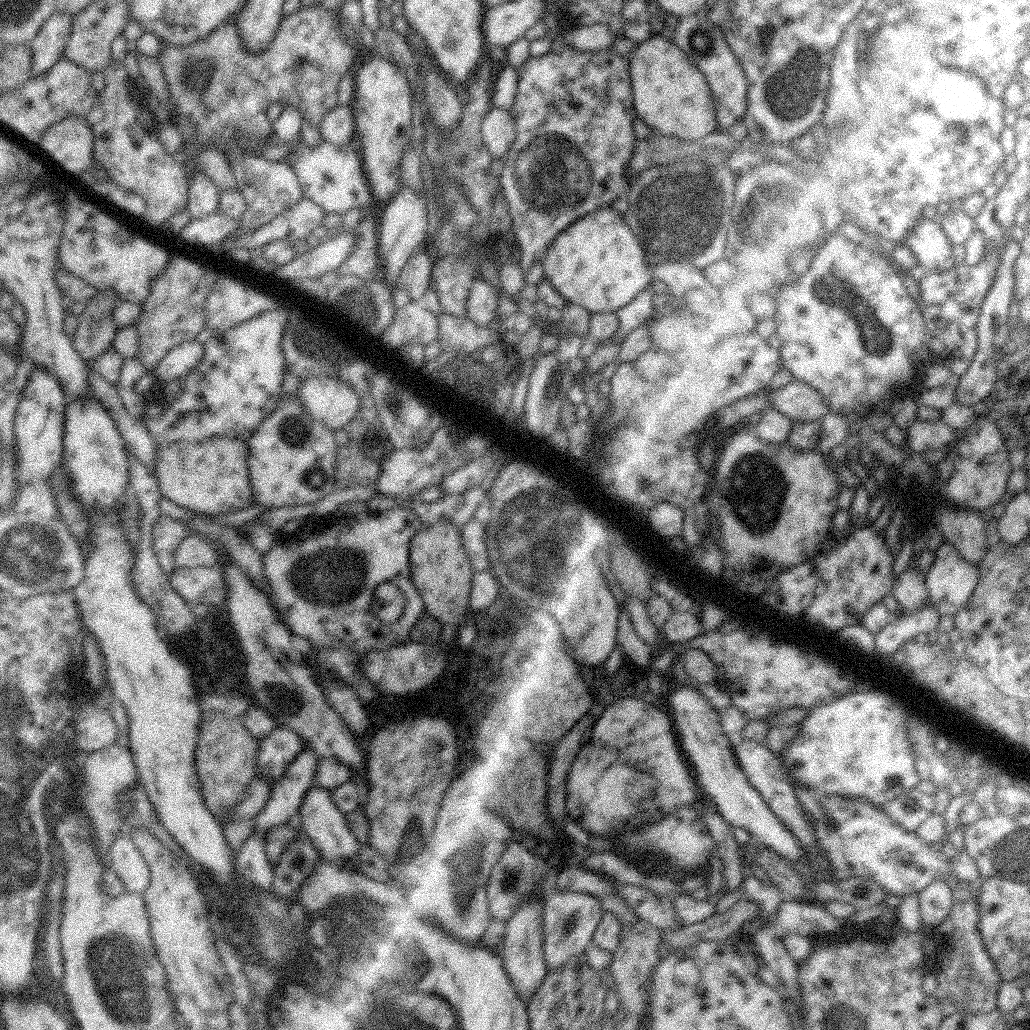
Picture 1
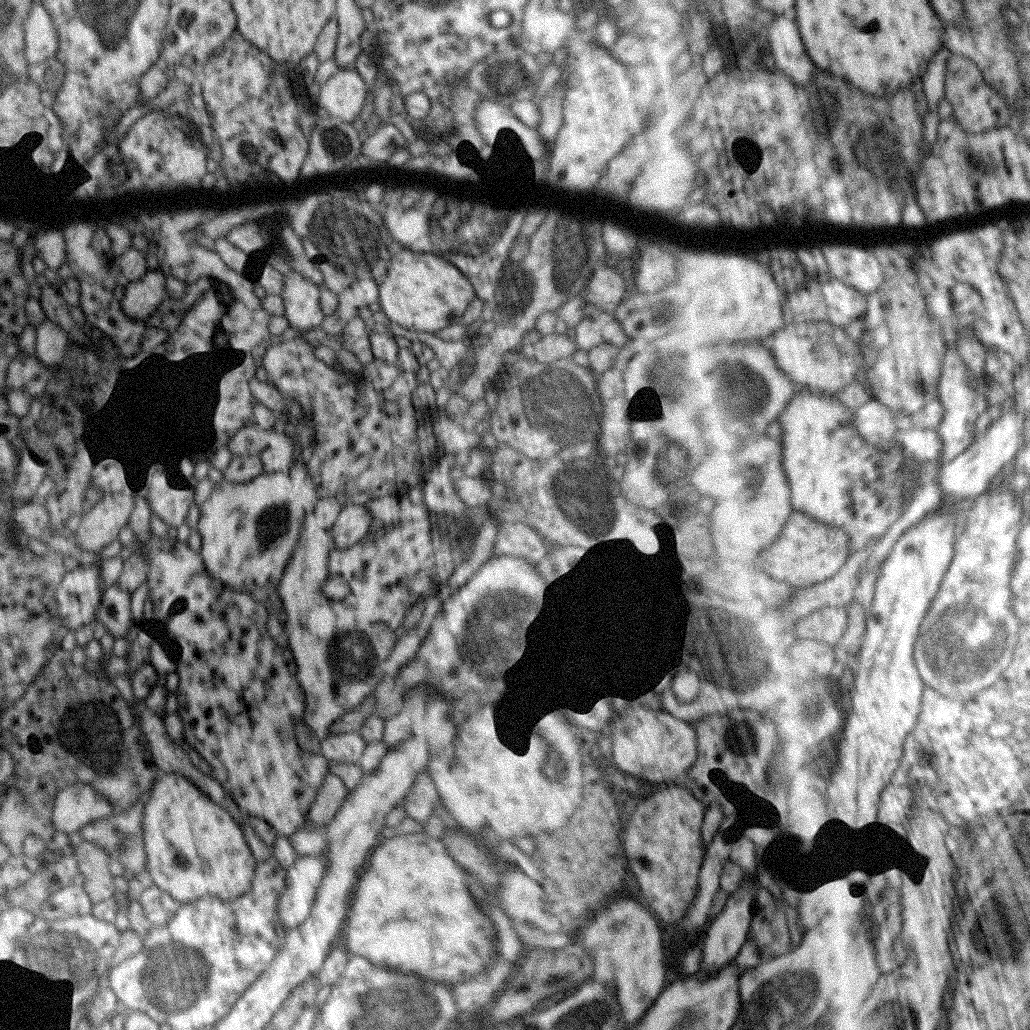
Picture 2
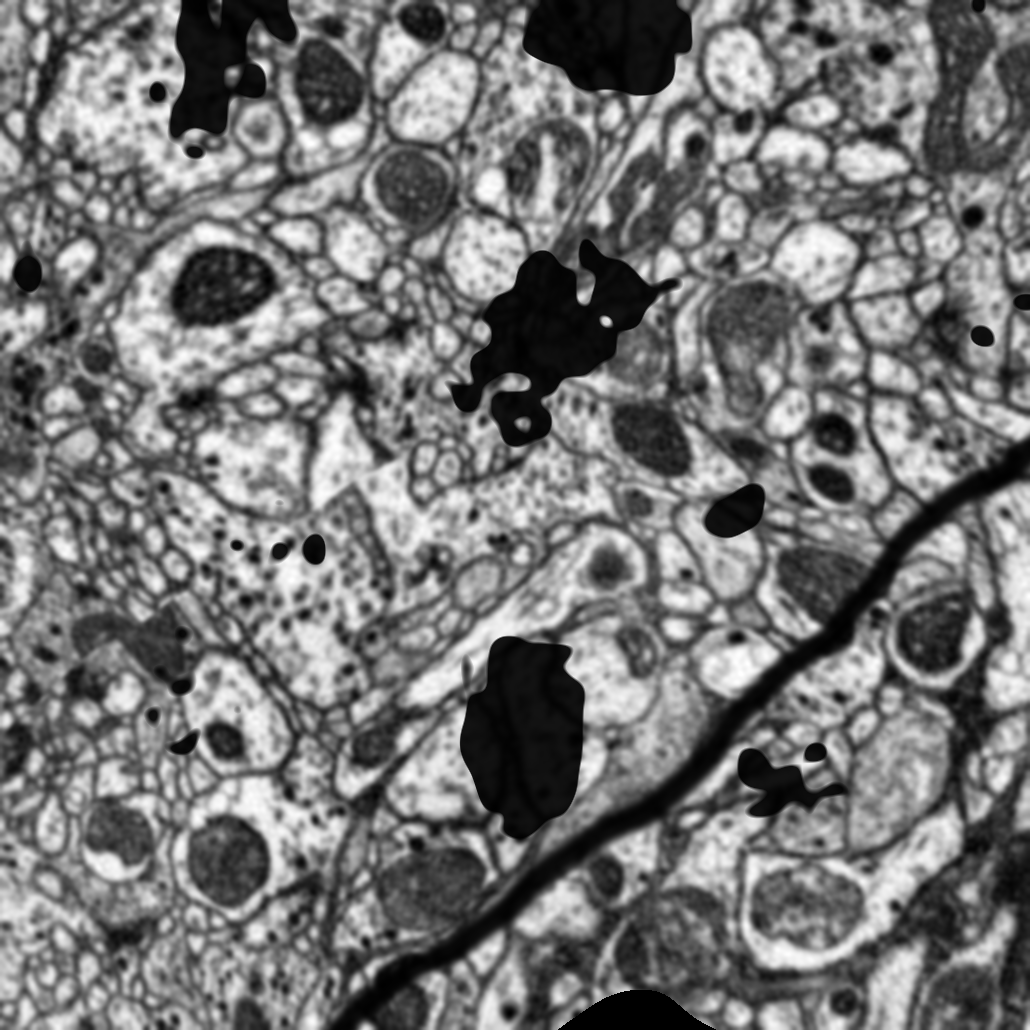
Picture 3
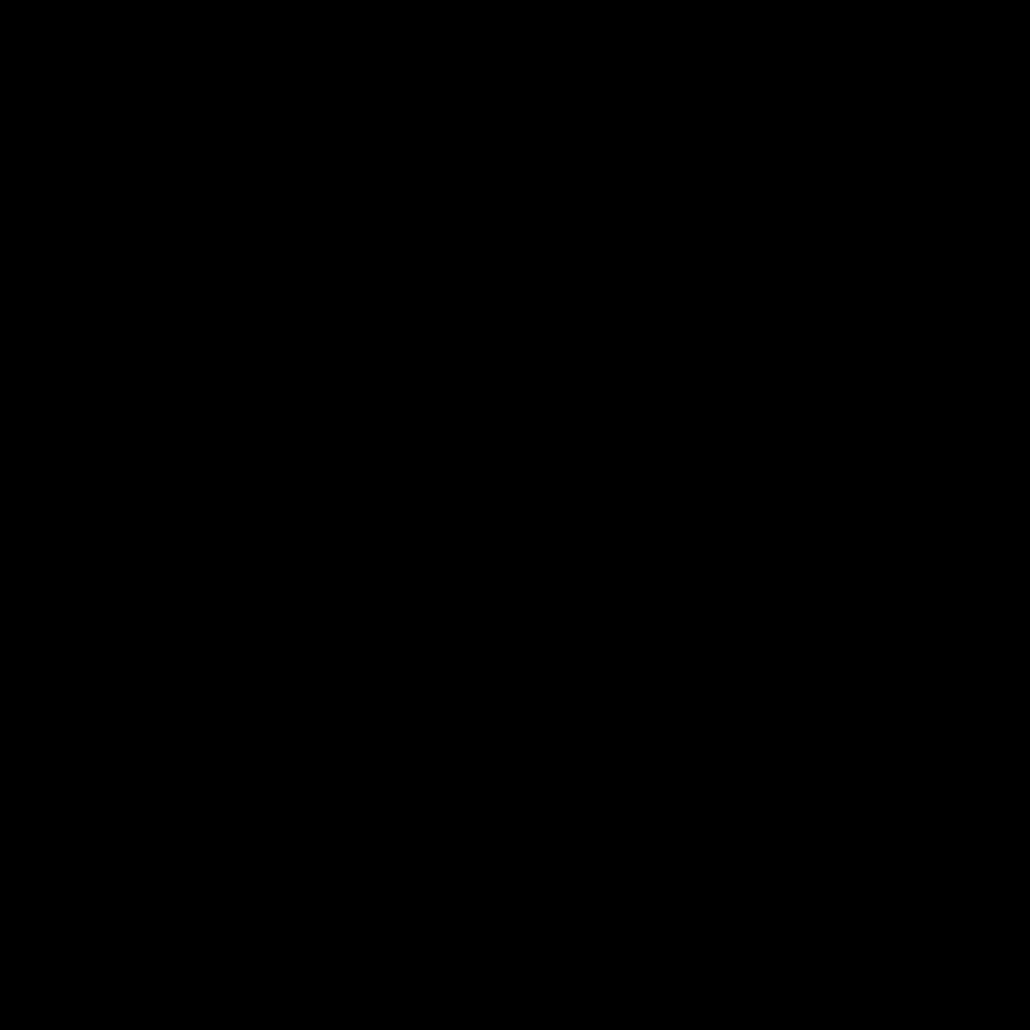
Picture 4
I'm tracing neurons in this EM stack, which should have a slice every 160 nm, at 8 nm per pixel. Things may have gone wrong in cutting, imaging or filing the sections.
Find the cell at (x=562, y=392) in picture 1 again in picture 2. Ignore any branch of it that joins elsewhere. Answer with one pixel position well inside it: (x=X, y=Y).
(x=565, y=251)

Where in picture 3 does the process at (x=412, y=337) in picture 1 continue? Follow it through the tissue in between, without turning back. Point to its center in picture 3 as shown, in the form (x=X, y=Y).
(x=668, y=264)

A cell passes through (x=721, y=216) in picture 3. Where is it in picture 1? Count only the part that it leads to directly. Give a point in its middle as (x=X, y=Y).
(x=363, y=259)

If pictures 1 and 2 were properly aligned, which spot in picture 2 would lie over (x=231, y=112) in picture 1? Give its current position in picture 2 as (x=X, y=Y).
(x=826, y=190)

